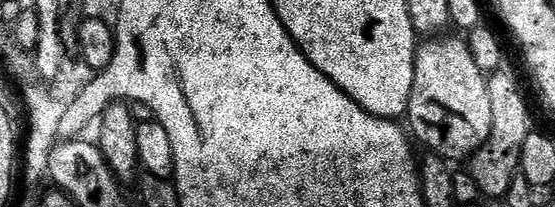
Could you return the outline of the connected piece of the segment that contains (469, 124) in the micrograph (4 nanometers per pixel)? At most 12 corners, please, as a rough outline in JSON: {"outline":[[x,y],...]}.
{"outline":[[467,39],[417,47],[408,130],[468,160],[492,132]]}

